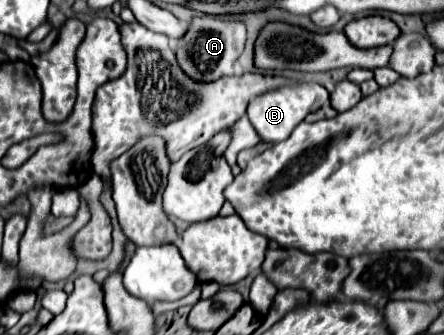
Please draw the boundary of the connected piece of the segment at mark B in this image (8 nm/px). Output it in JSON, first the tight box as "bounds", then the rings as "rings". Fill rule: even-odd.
{"bounds":[248,82,328,142],"rings":[[[298,82],[298,84],[290,84],[278,90],[270,90],[264,92],[260,96],[256,96],[250,104],[248,104],[248,118],[254,126],[254,130],[258,132],[258,136],[264,142],[282,142],[290,136],[290,132],[294,130],[294,126],[298,126],[310,112],[322,108],[328,102],[328,90],[320,84],[308,84],[308,82]]]}

